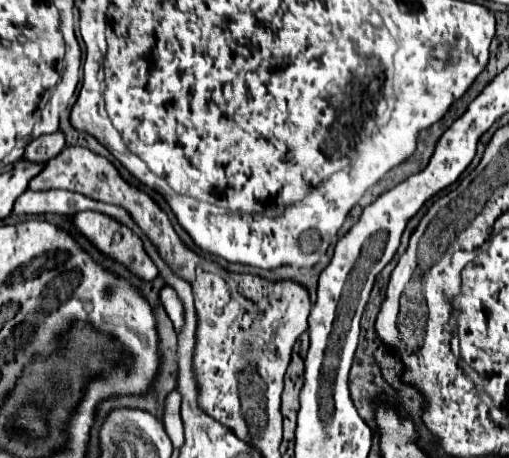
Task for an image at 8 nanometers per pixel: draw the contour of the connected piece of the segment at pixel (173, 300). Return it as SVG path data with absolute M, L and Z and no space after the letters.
M163 287L163 289L159 291L159 301L163 303L163 307L165 307L169 319L173 321L173 325L175 325L175 327L181 327L181 325L183 325L183 305L181 305L181 301L177 299L175 291L173 291L171 287Z

